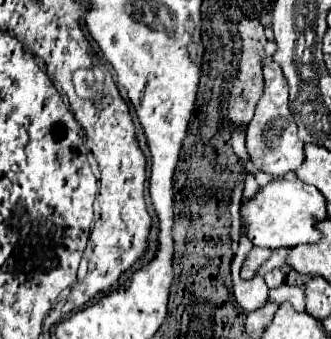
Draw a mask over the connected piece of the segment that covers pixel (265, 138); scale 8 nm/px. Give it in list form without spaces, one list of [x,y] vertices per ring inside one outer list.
[[[264,59],[264,93],[256,105],[256,113],[248,123],[246,147],[248,155],[258,171],[264,171],[272,177],[284,177],[290,171],[296,171],[304,161],[304,143],[298,139],[298,127],[292,119],[292,111],[288,107],[288,83],[278,63],[272,59]]]

